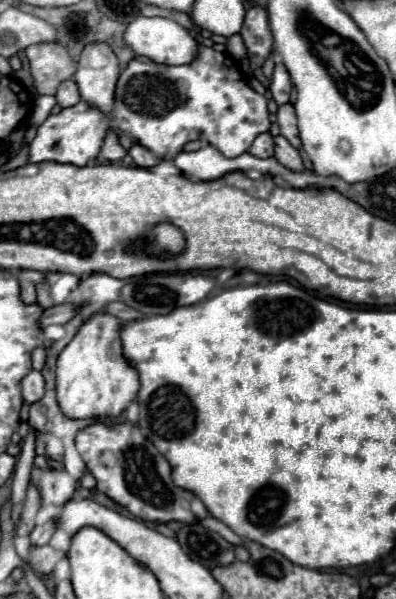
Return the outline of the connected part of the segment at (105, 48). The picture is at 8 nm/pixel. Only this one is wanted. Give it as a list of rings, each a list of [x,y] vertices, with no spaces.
[[[92,43],[84,47],[78,59],[74,81],[80,89],[82,101],[100,109],[104,115],[112,113],[114,87],[118,81],[118,59],[106,43]]]

